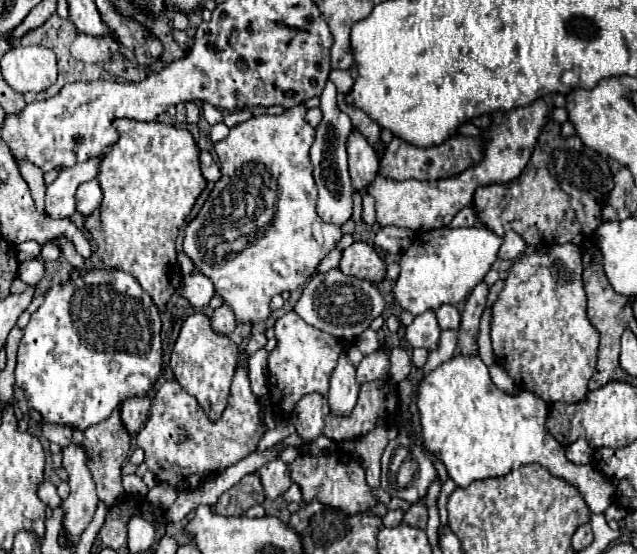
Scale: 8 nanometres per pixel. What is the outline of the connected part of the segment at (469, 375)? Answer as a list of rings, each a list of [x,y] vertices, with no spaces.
[[[456,355],[450,361],[442,363],[430,375],[426,375],[418,387],[418,413],[422,425],[422,439],[424,447],[430,453],[438,453],[438,459],[446,465],[448,475],[454,479],[458,487],[468,487],[472,481],[490,479],[490,477],[504,477],[510,469],[518,469],[528,463],[540,463],[556,477],[562,477],[574,483],[580,493],[584,495],[592,513],[604,513],[610,507],[610,499],[614,487],[610,491],[610,481],[602,477],[602,473],[594,471],[594,465],[574,465],[564,457],[564,447],[548,433],[546,417],[548,405],[530,391],[522,391],[520,395],[506,395],[502,393],[488,375],[488,367],[480,357],[464,357]]]

